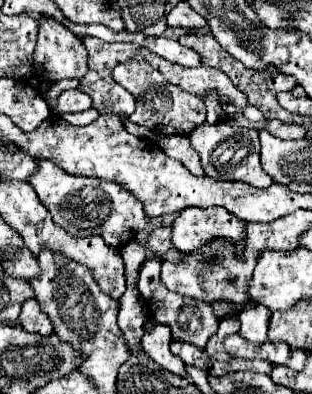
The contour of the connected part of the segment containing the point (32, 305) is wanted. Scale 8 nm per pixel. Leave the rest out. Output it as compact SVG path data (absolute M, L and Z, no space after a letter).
M30 298L22 304L20 312L20 324L28 332L38 332L38 334L52 334L52 322L50 318L40 310L36 298Z

